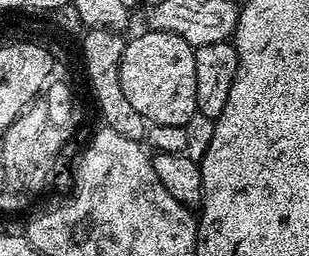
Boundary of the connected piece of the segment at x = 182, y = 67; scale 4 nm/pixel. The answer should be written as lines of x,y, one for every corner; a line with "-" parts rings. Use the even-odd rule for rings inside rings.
149,28
143,29
143,34
138,34
127,41
124,56
120,60
120,88
124,88
124,96
132,103
132,108
140,112
150,124
176,124
186,126
188,120
198,113
196,104
196,56
194,47
180,36
172,32
160,32

